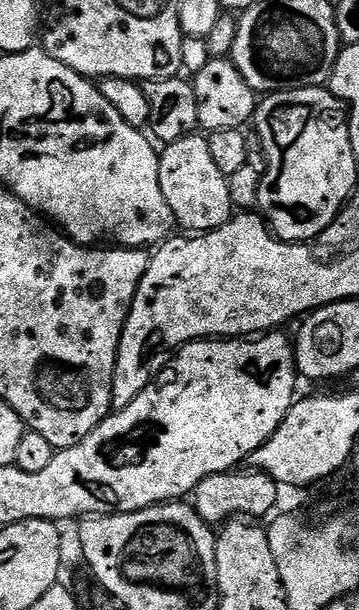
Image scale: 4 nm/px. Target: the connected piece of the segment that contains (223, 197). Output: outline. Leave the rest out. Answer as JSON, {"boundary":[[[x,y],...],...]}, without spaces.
{"boundary":[[[204,135],[184,136],[179,142],[166,144],[160,149],[159,186],[163,186],[163,198],[171,206],[174,221],[181,224],[186,233],[214,232],[234,215],[235,209],[229,193],[229,181],[211,159],[211,146]]]}

